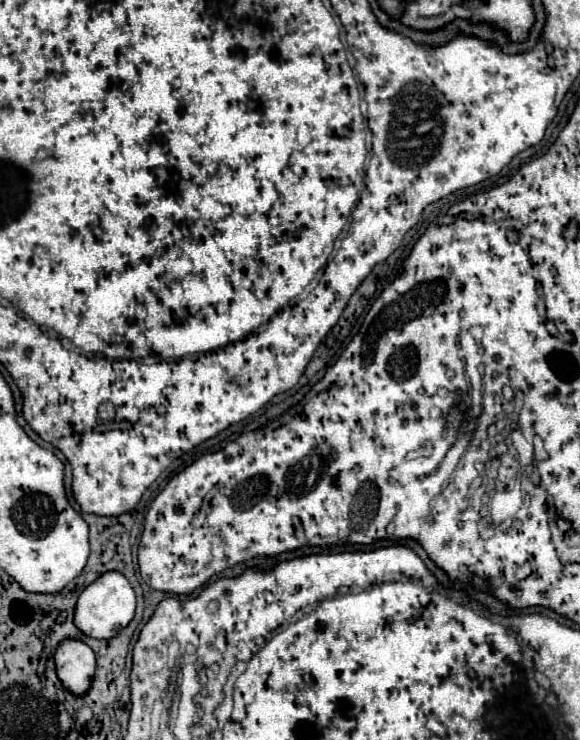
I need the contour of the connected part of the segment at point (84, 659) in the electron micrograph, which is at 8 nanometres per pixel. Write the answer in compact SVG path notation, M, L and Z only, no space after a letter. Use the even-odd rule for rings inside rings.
M65 639L55 651L57 677L73 695L85 695L95 675L95 653L77 639Z

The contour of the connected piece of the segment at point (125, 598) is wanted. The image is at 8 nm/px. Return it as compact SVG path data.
M109 571L103 573L103 577L99 577L97 581L93 581L77 599L77 607L75 607L75 625L87 633L87 637L93 639L111 639L115 637L121 629L125 629L129 625L129 621L135 615L135 593L129 585L129 581L117 573L117 571Z

